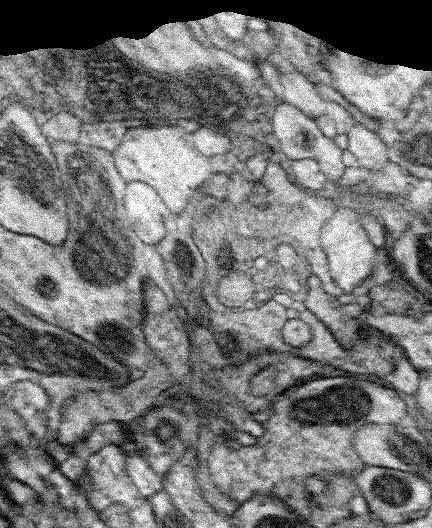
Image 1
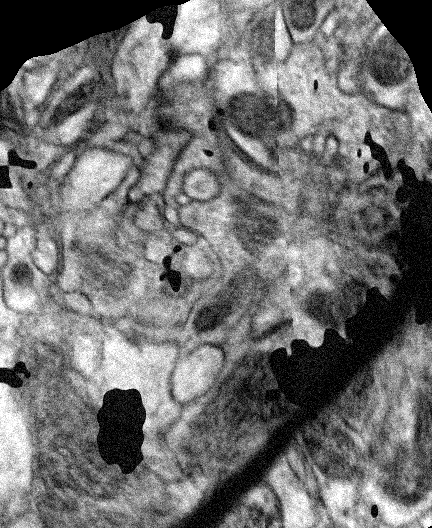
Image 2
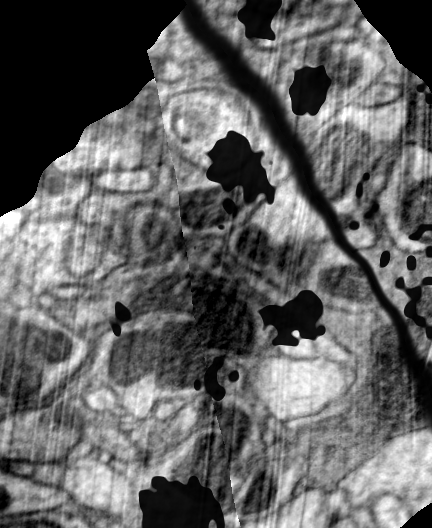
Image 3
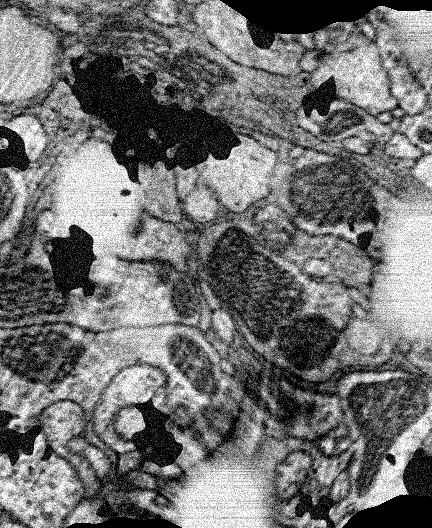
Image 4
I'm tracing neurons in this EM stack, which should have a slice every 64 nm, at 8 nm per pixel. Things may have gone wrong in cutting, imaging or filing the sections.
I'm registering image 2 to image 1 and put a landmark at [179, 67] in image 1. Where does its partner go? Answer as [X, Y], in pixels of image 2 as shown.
[17, 420]

